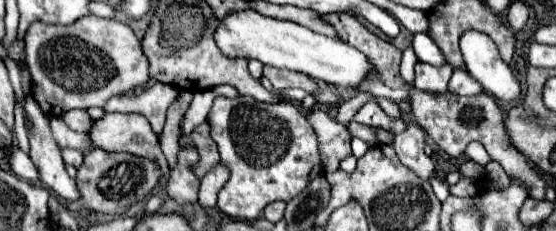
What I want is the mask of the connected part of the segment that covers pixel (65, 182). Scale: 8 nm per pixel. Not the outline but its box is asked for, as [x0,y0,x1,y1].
[26,95,78,201]

